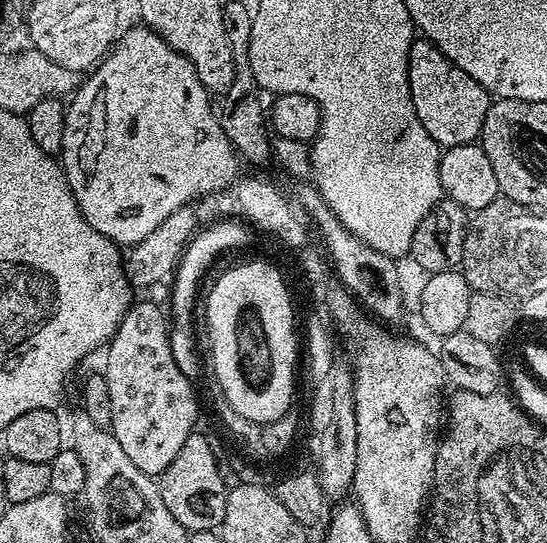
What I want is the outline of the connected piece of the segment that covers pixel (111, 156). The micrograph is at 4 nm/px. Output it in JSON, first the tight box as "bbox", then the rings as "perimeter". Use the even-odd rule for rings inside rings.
{"bbox":[59,26,239,246],"perimeter":[[[146,26],[138,27],[129,28],[126,32],[124,29],[118,35],[104,60],[80,81],[80,87],[72,93],[65,109],[63,146],[59,157],[60,166],[65,171],[65,177],[75,194],[83,218],[92,228],[99,230],[99,234],[111,238],[118,246],[139,244],[143,238],[147,238],[152,231],[155,231],[165,218],[175,214],[177,210],[185,205],[192,205],[196,201],[196,196],[205,196],[208,192],[217,192],[220,188],[227,187],[229,183],[230,187],[239,176],[239,173],[237,173],[239,153],[233,147],[233,143],[223,134],[218,113],[215,111],[214,101],[213,104],[209,101],[211,93],[199,80],[195,66],[183,54],[176,52],[159,33],[153,32],[152,29]]]}

